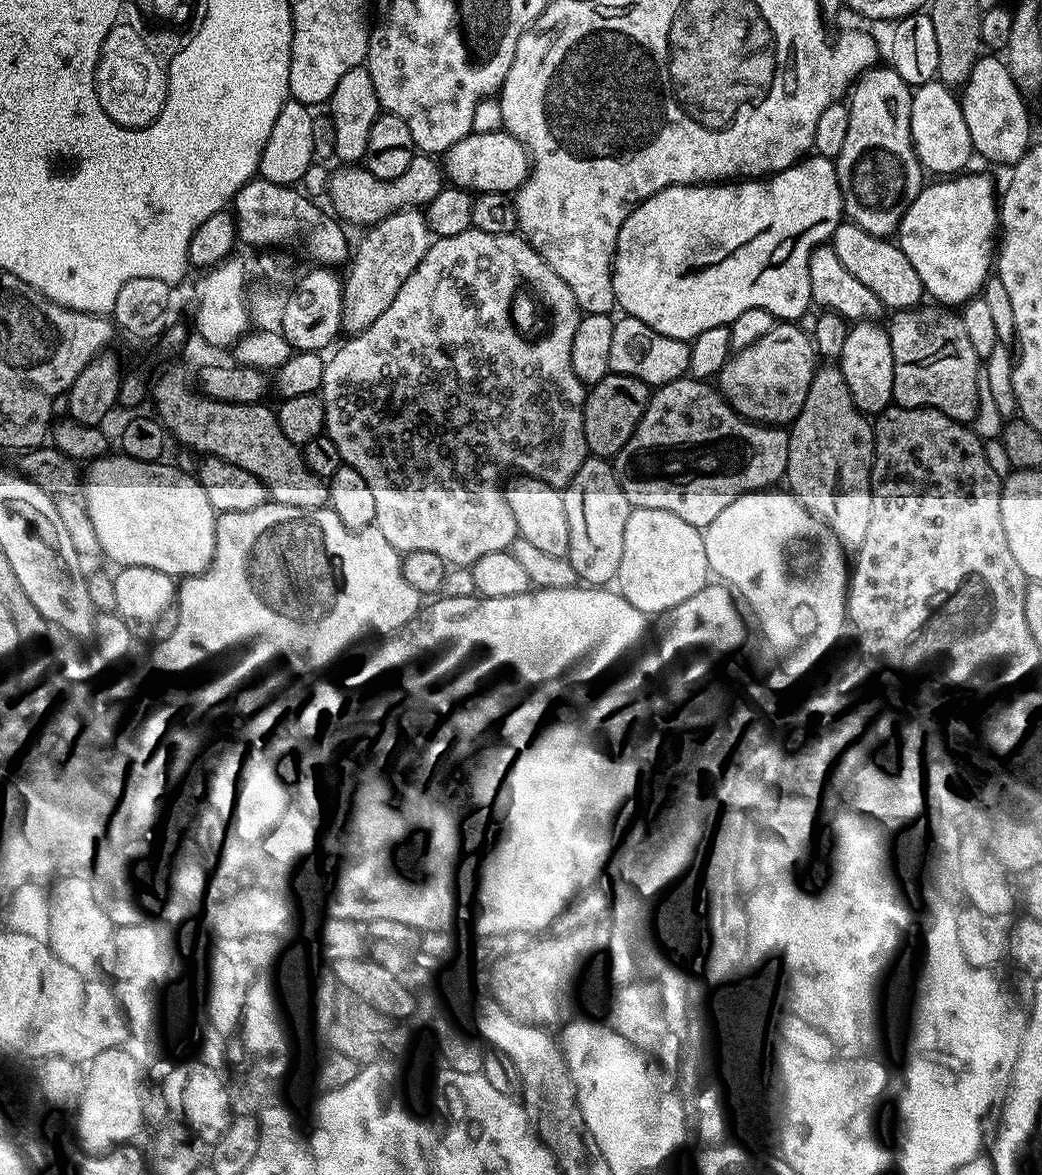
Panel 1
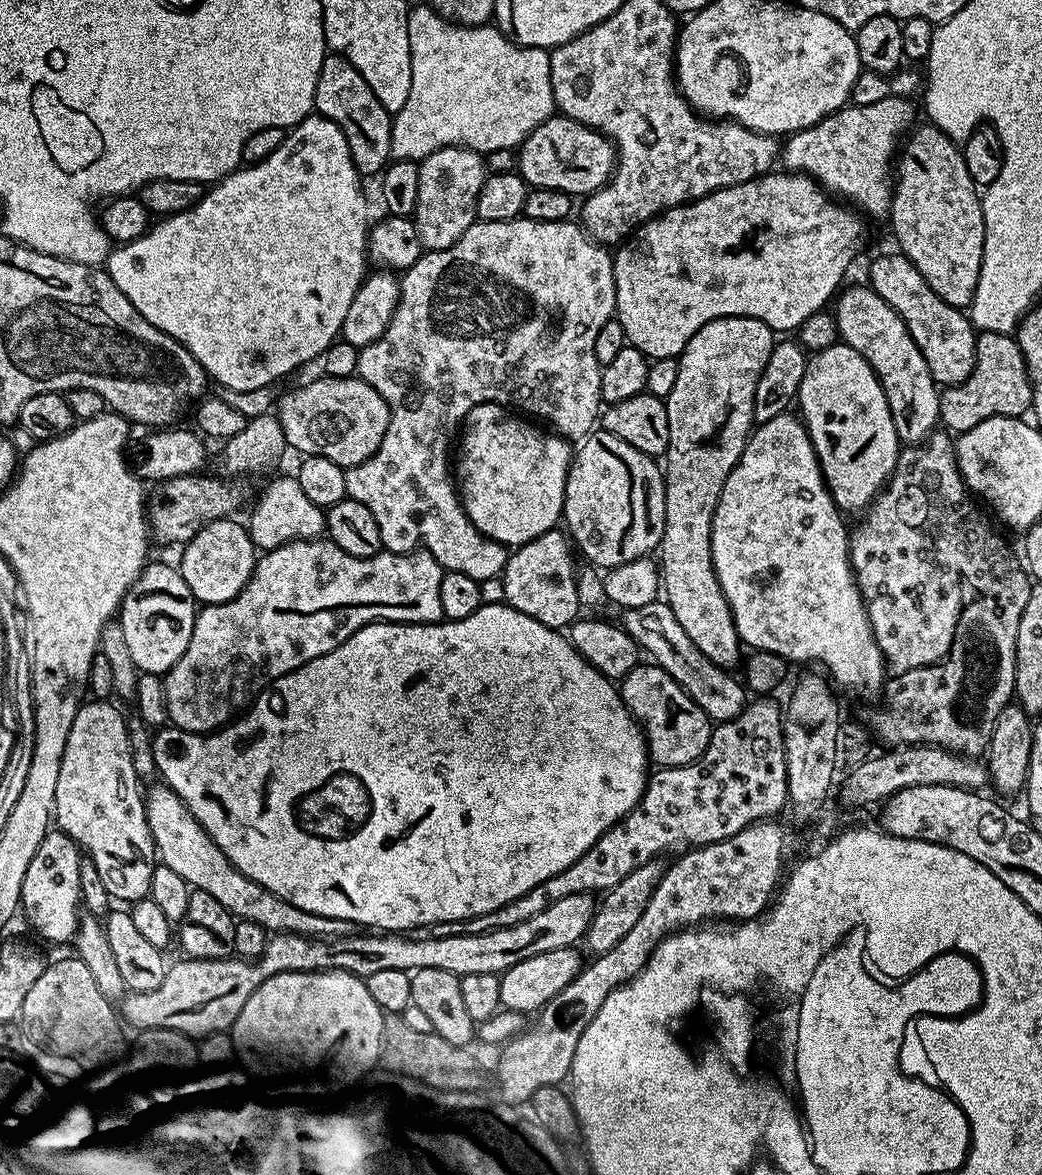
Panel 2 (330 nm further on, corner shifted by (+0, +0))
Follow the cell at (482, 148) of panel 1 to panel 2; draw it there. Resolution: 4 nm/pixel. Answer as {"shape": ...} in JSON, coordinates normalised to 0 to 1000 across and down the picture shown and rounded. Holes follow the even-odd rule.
{"shape":[[[531,97],[527,102],[520,104],[520,107],[513,109],[497,127],[497,146],[508,161],[539,162],[550,169],[563,169],[579,160],[586,154],[592,139],[591,123],[583,116],[540,97]]]}

